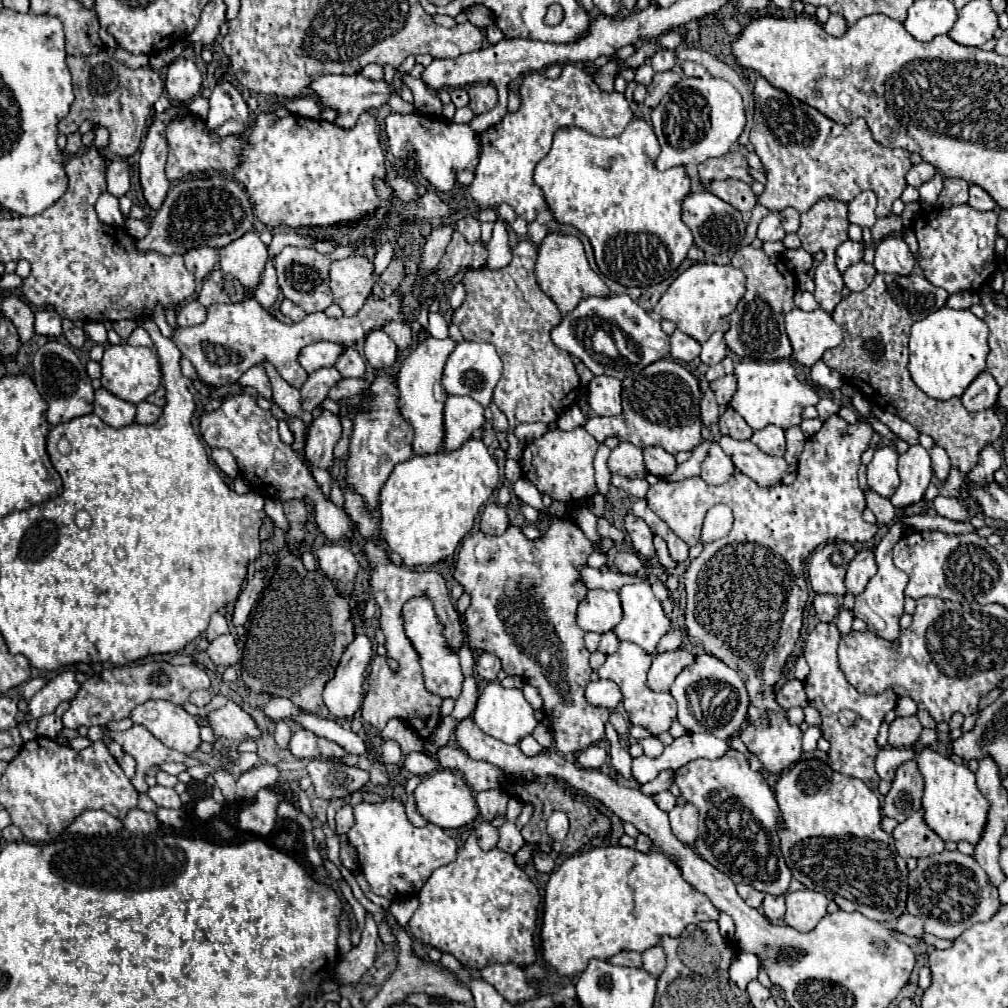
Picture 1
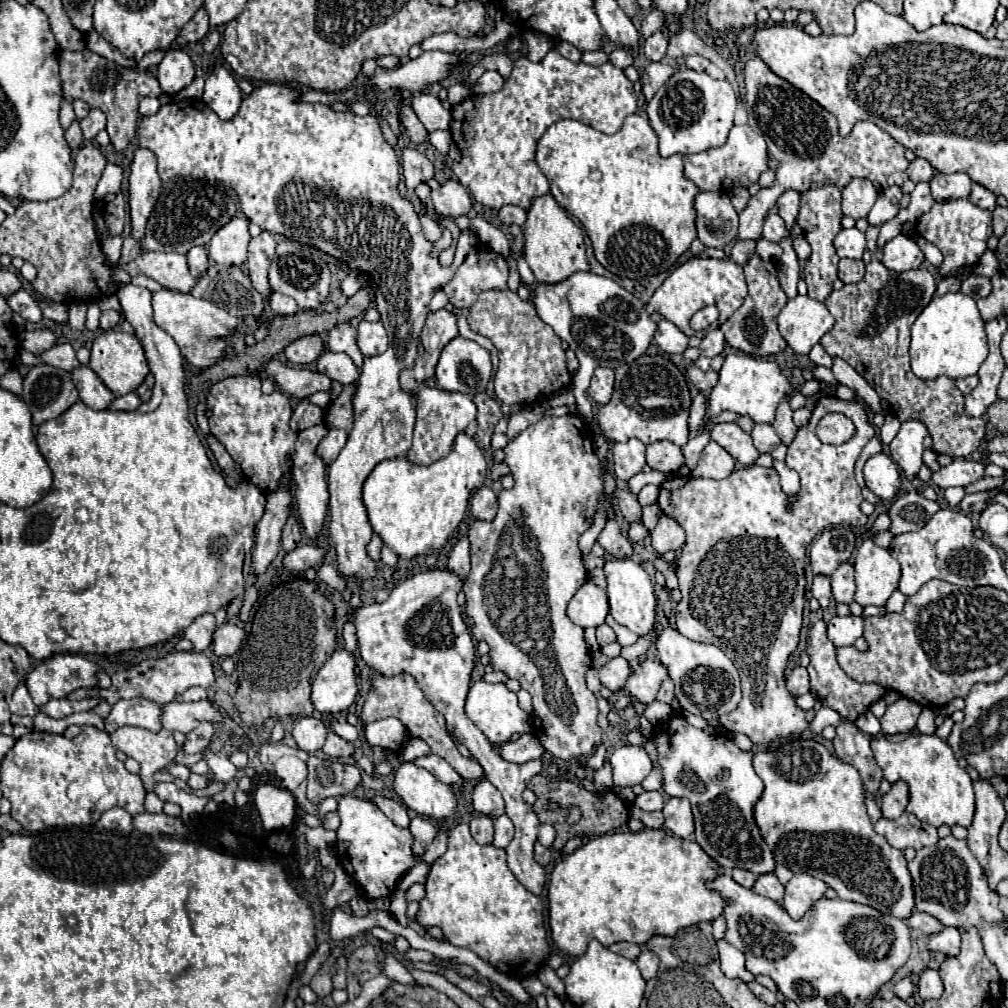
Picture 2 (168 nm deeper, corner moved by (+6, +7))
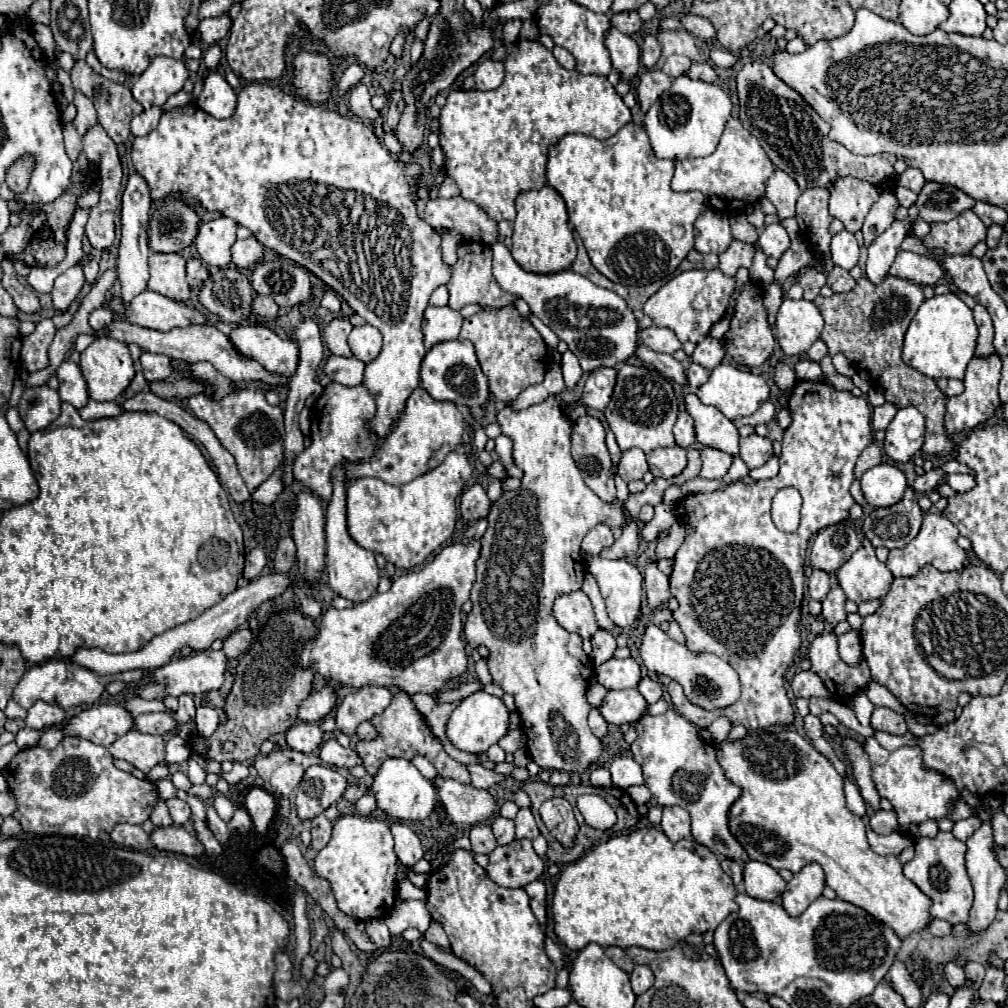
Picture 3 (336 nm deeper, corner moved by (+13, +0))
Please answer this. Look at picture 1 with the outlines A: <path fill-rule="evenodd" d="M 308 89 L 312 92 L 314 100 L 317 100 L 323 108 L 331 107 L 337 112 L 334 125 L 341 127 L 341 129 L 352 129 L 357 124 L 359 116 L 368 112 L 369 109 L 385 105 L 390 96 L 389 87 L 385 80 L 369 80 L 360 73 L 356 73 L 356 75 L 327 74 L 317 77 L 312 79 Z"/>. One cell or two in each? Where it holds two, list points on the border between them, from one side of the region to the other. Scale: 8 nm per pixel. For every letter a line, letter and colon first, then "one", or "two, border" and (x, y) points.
A: one

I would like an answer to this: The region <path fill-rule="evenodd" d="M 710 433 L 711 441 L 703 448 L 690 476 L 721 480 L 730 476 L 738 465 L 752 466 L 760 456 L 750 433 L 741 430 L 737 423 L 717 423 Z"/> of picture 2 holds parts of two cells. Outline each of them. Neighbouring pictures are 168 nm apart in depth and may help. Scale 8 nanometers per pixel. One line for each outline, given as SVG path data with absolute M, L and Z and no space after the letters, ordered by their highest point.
M720 422L710 430L710 440L725 448L739 466L752 466L760 456L750 433L744 432L737 423Z
M714 440L703 448L700 457L696 468L690 471L690 476L721 480L730 476L734 469L738 468L733 456Z

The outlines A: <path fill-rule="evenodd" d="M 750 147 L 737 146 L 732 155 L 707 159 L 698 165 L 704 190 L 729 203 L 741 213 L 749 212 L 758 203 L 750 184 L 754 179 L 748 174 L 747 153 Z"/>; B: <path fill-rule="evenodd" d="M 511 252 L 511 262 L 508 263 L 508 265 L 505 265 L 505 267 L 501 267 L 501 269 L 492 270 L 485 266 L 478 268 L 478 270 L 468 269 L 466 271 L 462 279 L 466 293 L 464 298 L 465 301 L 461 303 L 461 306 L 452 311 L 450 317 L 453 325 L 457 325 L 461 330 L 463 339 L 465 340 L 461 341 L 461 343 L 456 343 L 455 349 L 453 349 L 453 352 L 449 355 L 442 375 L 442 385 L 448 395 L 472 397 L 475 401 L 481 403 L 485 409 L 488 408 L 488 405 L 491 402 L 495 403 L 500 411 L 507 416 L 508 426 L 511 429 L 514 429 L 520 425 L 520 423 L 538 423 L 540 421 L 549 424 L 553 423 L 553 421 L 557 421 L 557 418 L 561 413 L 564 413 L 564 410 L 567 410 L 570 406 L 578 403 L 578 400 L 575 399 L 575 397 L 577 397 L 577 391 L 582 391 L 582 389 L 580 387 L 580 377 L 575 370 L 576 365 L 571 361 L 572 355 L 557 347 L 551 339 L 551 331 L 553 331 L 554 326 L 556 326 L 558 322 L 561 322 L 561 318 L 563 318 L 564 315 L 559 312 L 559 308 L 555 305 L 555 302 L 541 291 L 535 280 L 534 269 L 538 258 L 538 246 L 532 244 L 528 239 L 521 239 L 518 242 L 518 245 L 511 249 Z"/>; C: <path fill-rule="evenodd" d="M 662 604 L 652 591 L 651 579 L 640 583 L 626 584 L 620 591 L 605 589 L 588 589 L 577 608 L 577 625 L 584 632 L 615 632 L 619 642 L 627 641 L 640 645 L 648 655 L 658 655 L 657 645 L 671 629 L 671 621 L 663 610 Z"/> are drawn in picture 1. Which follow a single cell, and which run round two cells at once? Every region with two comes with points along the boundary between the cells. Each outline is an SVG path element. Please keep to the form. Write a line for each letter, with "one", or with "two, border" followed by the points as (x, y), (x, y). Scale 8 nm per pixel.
A: two, border (749, 184), (744, 180), (729, 178), (709, 180), (703, 185)
B: two, border (464, 340), (488, 341), (495, 348), (502, 363), (500, 376), (493, 387), (492, 401)
C: two, border (618, 592), (622, 617), (611, 629)

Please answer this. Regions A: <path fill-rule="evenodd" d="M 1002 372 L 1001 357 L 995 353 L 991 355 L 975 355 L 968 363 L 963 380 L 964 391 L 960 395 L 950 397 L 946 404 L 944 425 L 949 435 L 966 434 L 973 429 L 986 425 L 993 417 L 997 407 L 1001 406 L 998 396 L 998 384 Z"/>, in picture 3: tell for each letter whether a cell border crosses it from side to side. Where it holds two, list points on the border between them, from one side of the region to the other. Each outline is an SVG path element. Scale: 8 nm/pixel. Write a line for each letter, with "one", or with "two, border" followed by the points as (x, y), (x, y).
A: one

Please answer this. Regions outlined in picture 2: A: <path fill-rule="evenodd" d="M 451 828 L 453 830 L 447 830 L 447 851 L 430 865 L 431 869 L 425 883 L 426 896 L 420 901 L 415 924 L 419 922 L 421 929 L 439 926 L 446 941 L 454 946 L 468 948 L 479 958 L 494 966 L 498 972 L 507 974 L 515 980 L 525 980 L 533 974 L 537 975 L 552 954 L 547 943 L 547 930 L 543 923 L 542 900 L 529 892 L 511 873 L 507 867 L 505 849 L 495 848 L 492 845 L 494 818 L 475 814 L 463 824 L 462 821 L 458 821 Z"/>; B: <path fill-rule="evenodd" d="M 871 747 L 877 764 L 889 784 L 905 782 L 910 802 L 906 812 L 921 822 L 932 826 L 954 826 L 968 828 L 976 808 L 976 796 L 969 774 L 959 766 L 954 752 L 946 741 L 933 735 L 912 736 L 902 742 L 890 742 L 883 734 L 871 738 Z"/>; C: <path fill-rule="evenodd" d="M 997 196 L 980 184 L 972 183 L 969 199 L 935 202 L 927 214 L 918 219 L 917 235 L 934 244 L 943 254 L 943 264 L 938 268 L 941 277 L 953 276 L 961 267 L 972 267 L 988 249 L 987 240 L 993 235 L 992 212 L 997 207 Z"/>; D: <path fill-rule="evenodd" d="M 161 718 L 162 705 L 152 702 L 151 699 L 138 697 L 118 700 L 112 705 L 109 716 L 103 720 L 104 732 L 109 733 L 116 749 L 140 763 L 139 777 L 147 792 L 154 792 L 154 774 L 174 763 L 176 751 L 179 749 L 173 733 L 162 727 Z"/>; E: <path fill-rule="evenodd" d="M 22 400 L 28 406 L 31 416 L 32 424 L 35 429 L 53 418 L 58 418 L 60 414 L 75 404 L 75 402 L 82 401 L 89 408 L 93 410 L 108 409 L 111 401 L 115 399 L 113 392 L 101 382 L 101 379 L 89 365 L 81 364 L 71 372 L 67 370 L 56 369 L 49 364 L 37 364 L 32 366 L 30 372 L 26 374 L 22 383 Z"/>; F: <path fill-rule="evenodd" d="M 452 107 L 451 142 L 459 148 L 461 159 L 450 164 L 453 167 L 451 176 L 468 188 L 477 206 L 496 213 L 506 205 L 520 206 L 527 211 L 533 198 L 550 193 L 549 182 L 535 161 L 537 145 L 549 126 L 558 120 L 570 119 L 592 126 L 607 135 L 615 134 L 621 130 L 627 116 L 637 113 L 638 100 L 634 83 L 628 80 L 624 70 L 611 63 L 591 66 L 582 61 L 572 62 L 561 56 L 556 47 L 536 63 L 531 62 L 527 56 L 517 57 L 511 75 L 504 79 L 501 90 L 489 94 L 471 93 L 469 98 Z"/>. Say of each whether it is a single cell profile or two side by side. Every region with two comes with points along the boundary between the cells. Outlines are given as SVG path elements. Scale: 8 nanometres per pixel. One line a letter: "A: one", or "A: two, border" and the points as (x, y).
A: two, border (467, 821), (470, 834), (479, 843), (491, 845)
B: one
C: two, border (968, 199), (980, 207), (991, 213)
D: two, border (162, 727), (156, 731), (150, 731), (140, 726), (122, 725), (110, 735)
E: two, border (70, 372), (70, 377), (78, 393), (79, 400)
F: one

